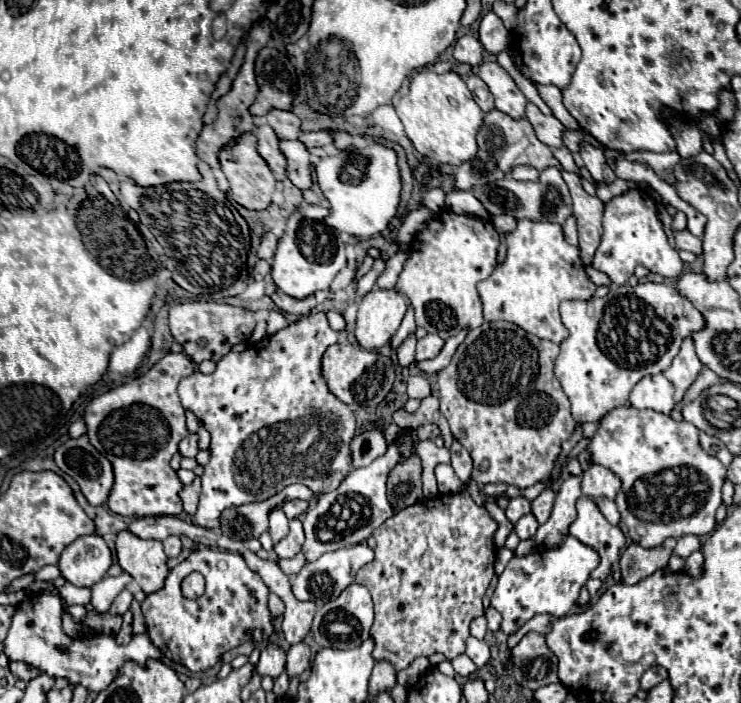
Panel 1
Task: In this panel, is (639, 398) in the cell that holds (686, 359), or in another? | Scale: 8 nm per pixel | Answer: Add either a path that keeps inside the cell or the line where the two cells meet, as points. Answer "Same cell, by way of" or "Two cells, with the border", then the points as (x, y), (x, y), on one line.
Two cells, with the border (662, 373), (674, 385), (673, 399), (675, 400), (676, 404)

